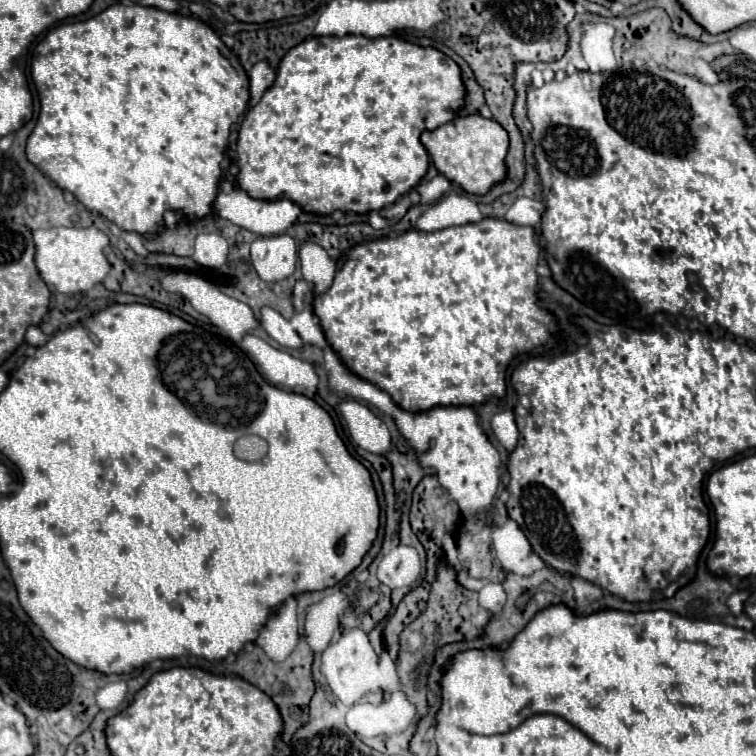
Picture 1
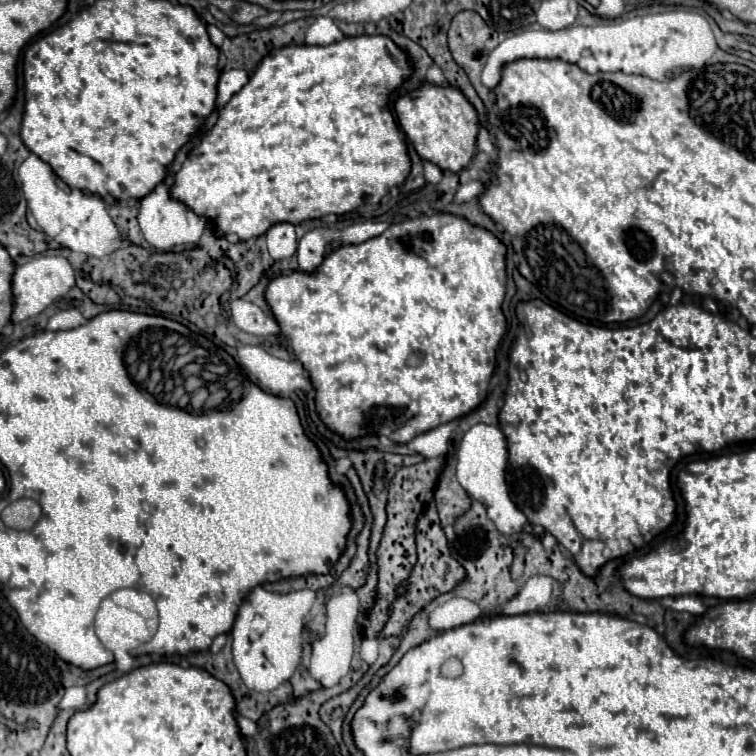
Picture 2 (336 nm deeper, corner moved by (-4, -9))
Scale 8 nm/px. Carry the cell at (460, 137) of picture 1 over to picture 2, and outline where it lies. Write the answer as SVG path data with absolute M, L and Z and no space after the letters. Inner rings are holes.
M426 82L412 94L406 94L396 100L396 116L400 128L414 144L422 160L428 160L442 170L460 172L474 158L476 138L480 130L478 112L458 88L442 88Z

